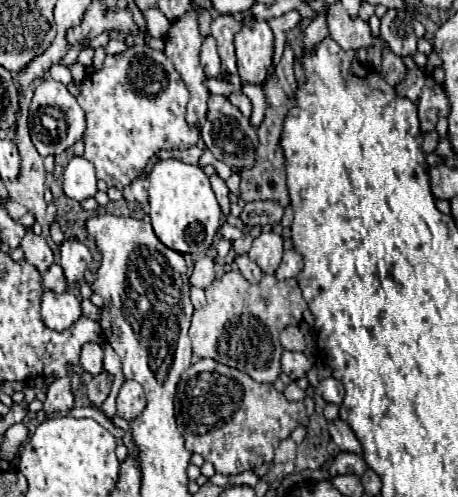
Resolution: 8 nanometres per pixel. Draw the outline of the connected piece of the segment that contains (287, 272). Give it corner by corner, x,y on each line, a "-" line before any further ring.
294,249
284,251
282,263
280,263
280,267
276,269
276,277
282,281
282,279
296,277
300,271
302,271
302,255
296,253

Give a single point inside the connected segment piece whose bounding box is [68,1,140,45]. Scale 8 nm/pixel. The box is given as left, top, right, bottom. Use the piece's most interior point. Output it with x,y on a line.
97,19

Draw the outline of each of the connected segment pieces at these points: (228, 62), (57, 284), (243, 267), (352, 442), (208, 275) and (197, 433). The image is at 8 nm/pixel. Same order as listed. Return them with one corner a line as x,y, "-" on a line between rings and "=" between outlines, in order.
220,15
212,21
212,37
218,43
218,55
222,61
222,71
228,75
236,75
236,57
232,39
240,31
242,23
234,15
=
54,263
48,271
42,273
42,285
44,285
44,289
54,291
54,293
64,293
64,291
66,291
68,285
66,285
62,267
60,267
58,263
=
238,255
236,257
236,265
240,269
240,273
244,275
244,279
248,279
250,283
258,283
262,279
262,271
260,267
256,267
256,263
252,263
248,259
248,255
=
344,421
330,423
330,435
332,435
332,441
340,447
340,451
362,455
362,445
358,443
356,435
352,433
352,429
=
202,257
194,265
194,273
190,275
190,285
206,289
214,281
214,261
210,257
=
206,357
190,365
180,375
180,381
176,387
174,411
176,411
178,429
186,439
186,449
192,453
200,453
204,461
214,465
216,473
230,477
248,469
256,469
262,463
270,463
274,459
274,451
280,445
280,441
290,437
290,433
298,425
304,425
304,427
308,425
309,418
314,412
314,401
306,397
304,401
292,403
282,393
278,393
270,383
258,383
250,375

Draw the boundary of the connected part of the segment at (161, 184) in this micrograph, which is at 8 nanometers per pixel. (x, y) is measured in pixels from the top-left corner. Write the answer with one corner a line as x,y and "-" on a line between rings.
164,159
154,165
148,177
150,193
150,219
158,239
180,253
200,255
212,245
212,239
220,227
222,211
216,201
210,181
198,165
186,165
178,159

